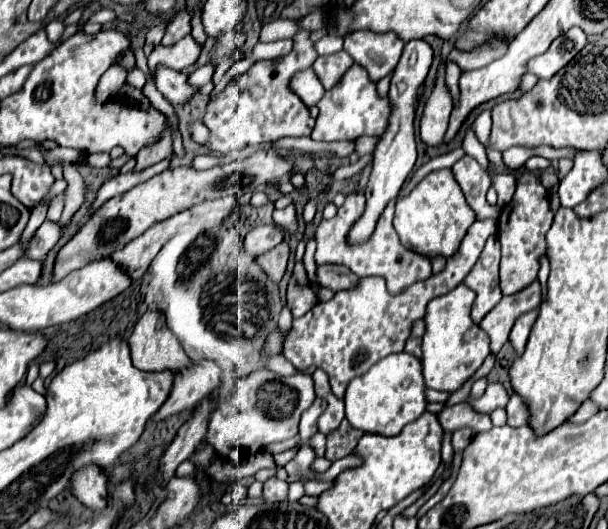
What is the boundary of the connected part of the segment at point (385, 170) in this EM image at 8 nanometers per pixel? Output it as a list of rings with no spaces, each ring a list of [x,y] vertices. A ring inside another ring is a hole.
[[[412,39],[404,45],[402,57],[392,73],[390,79],[390,91],[388,91],[388,99],[392,105],[392,113],[388,119],[388,127],[386,133],[380,135],[376,151],[374,151],[374,169],[368,181],[368,187],[364,191],[366,195],[366,211],[360,219],[360,223],[356,223],[352,227],[350,233],[350,241],[366,241],[372,235],[374,223],[380,217],[380,213],[384,211],[384,207],[388,205],[388,201],[396,199],[400,193],[402,183],[408,179],[408,175],[414,169],[416,163],[416,143],[414,143],[414,111],[416,111],[416,97],[418,97],[418,89],[424,83],[428,69],[432,63],[432,47],[424,41],[424,39]]]

